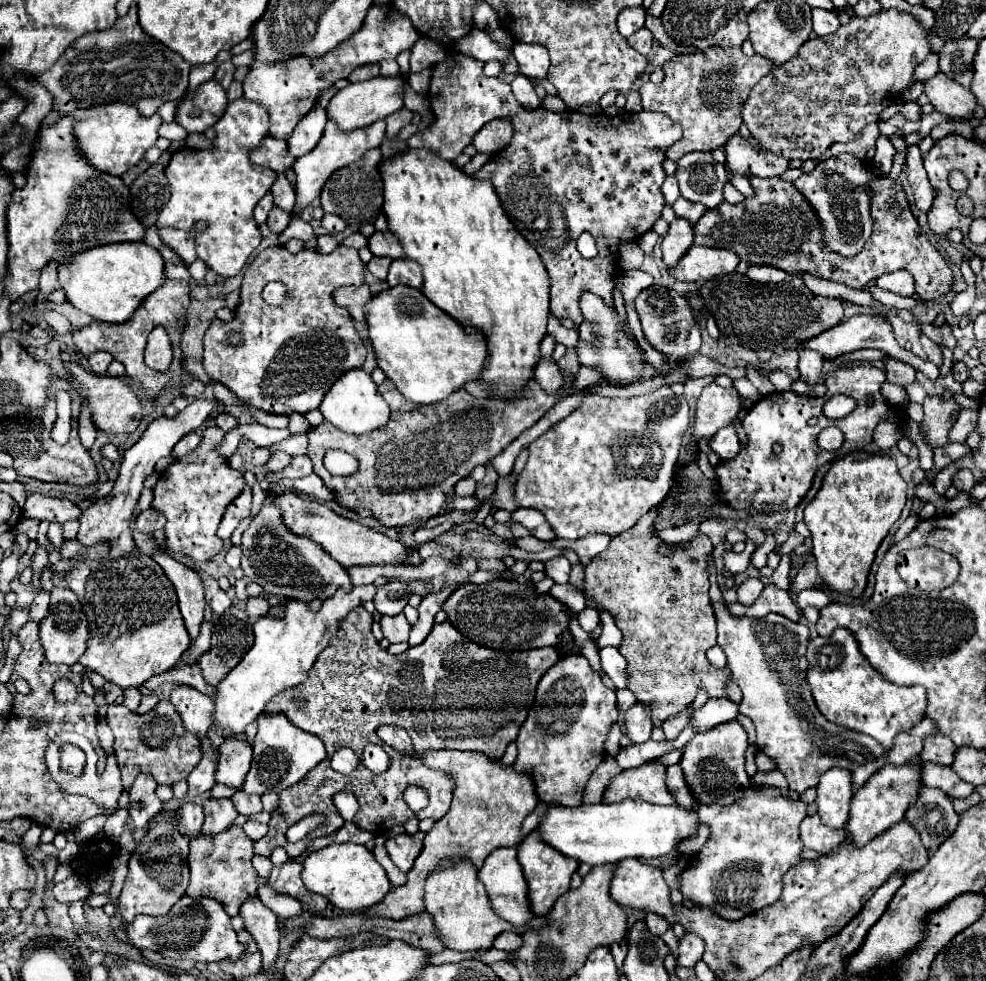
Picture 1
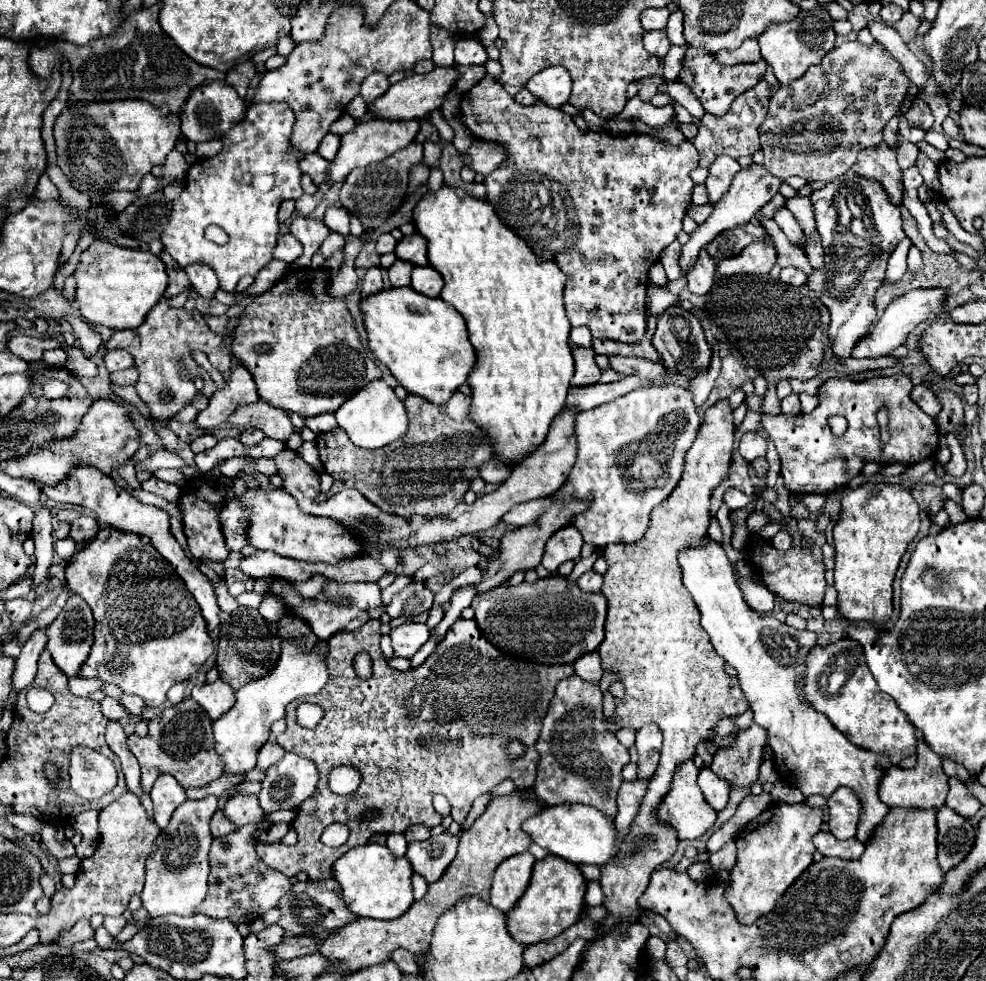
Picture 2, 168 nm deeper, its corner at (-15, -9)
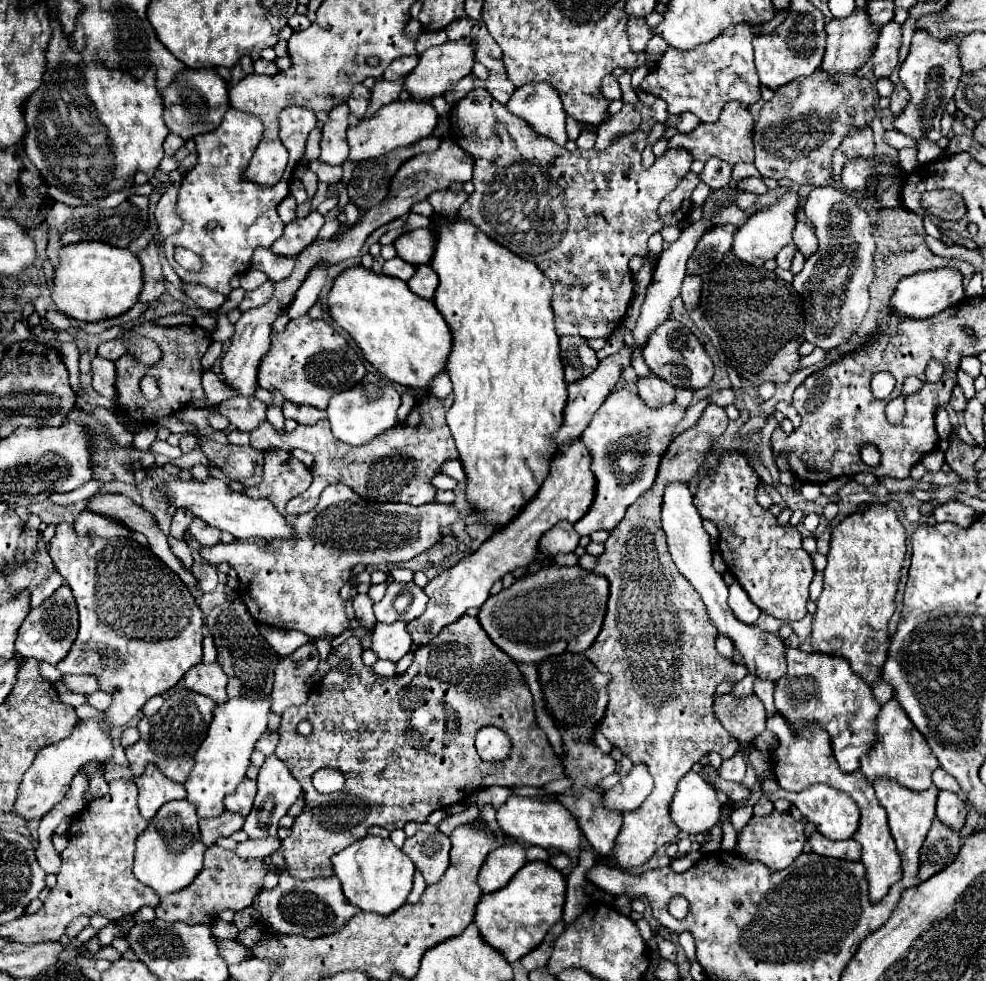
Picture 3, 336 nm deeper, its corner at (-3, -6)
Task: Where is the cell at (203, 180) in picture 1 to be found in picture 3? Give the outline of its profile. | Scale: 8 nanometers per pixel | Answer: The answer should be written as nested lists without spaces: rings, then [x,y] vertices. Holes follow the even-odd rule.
[[[230,108],[216,130],[194,138],[198,148],[198,162],[190,172],[184,174],[184,180],[178,190],[178,202],[176,202],[176,212],[184,220],[184,226],[180,232],[164,240],[164,254],[170,266],[174,268],[174,272],[182,280],[204,284],[228,296],[232,292],[228,284],[230,278],[250,268],[254,248],[272,246],[274,240],[280,238],[284,230],[284,222],[280,220],[276,206],[290,194],[288,182],[292,170],[298,164],[308,134],[312,132],[314,126],[316,126],[316,116],[306,108],[286,108],[282,112],[282,144],[288,148],[290,160],[282,180],[274,186],[256,186],[244,180],[244,172],[248,168],[252,152],[256,150],[264,132],[262,120],[258,116]],[[210,222],[216,222],[216,228],[212,232],[206,232],[206,224]],[[176,246],[184,246],[196,252],[202,258],[202,270],[186,272],[180,264],[176,264],[172,258]]]

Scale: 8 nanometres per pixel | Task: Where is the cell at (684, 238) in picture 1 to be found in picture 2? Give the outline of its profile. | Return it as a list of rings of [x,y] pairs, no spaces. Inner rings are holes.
[[[702,251],[700,259],[696,261],[696,267],[692,267],[692,271],[686,275],[686,279],[688,279],[688,289],[694,295],[708,293],[714,279],[716,279],[716,263],[714,263],[714,259],[706,251]]]

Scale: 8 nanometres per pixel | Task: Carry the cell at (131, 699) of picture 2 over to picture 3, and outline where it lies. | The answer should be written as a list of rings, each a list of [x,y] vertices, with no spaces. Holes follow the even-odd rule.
[[[96,690],[96,692],[88,694],[88,704],[98,708],[98,710],[108,710],[112,706],[112,696],[102,692],[102,690]]]

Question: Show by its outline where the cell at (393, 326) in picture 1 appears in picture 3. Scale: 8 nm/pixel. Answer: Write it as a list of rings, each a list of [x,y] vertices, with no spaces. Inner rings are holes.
[[[362,266],[344,270],[328,294],[332,318],[364,352],[364,358],[388,380],[414,390],[426,390],[434,376],[446,370],[452,350],[452,330],[432,300],[416,296],[406,282],[374,274]]]

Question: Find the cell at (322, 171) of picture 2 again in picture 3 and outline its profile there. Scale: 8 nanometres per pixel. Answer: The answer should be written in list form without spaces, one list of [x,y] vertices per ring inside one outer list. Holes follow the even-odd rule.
[[[312,160],[308,168],[318,176],[320,182],[326,182],[326,184],[336,184],[342,176],[342,166],[330,166],[322,160]]]

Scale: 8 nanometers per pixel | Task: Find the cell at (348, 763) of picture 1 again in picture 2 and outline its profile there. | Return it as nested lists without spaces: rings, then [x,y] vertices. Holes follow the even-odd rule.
[[[286,753],[284,759],[266,771],[262,791],[258,795],[264,813],[280,809],[296,809],[302,801],[314,795],[318,783],[316,765],[296,753]]]

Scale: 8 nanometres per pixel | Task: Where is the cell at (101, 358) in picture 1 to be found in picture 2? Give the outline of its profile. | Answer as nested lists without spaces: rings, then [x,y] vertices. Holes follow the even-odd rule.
[[[114,349],[114,351],[108,351],[106,357],[104,357],[104,363],[106,363],[106,369],[110,373],[114,371],[122,371],[122,369],[128,369],[132,365],[132,357],[128,351],[124,349]]]

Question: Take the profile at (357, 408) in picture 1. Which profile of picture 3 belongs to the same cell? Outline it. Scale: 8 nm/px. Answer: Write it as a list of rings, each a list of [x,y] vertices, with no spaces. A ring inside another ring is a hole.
[[[368,374],[354,388],[332,396],[326,412],[332,426],[332,434],[346,444],[360,446],[360,444],[368,444],[368,440],[382,434],[384,430],[392,428],[398,422],[396,418],[398,408],[400,408],[400,392],[386,380]]]

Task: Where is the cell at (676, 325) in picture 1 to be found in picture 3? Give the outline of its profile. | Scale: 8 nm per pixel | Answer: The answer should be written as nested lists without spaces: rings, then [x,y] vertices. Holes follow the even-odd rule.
[[[674,318],[664,320],[664,324],[660,324],[660,328],[652,332],[652,336],[648,336],[648,344],[644,346],[642,354],[644,354],[646,364],[650,366],[650,372],[670,382],[676,388],[692,388],[692,390],[704,388],[714,374],[714,364],[710,356],[706,354],[704,346],[686,326],[682,326]]]

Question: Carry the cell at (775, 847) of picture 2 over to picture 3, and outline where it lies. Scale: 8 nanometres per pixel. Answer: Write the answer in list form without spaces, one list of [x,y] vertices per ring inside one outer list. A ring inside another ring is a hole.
[[[772,810],[768,816],[752,816],[750,822],[742,828],[738,842],[736,842],[736,854],[748,862],[762,862],[770,870],[782,870],[788,868],[800,854],[802,846],[806,844],[804,836],[804,822],[794,820],[790,812],[778,812]]]

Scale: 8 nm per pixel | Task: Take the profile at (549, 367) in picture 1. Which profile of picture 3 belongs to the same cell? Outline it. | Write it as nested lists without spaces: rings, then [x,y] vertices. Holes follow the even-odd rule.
[[[580,336],[560,338],[560,350],[562,350],[560,352],[562,364],[566,370],[566,384],[572,384],[580,378],[590,376],[598,366],[596,352]]]

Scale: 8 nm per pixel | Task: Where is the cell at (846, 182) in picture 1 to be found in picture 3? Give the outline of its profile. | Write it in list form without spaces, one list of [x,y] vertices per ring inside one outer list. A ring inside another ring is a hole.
[[[836,186],[814,188],[806,196],[802,210],[806,218],[814,224],[818,250],[810,258],[806,258],[806,264],[802,272],[794,276],[792,286],[796,288],[796,292],[800,292],[804,302],[806,340],[816,344],[818,348],[832,350],[840,344],[846,344],[848,338],[856,334],[858,326],[862,324],[868,312],[868,286],[874,280],[876,268],[874,224],[870,220],[870,214],[860,206],[856,196]]]

